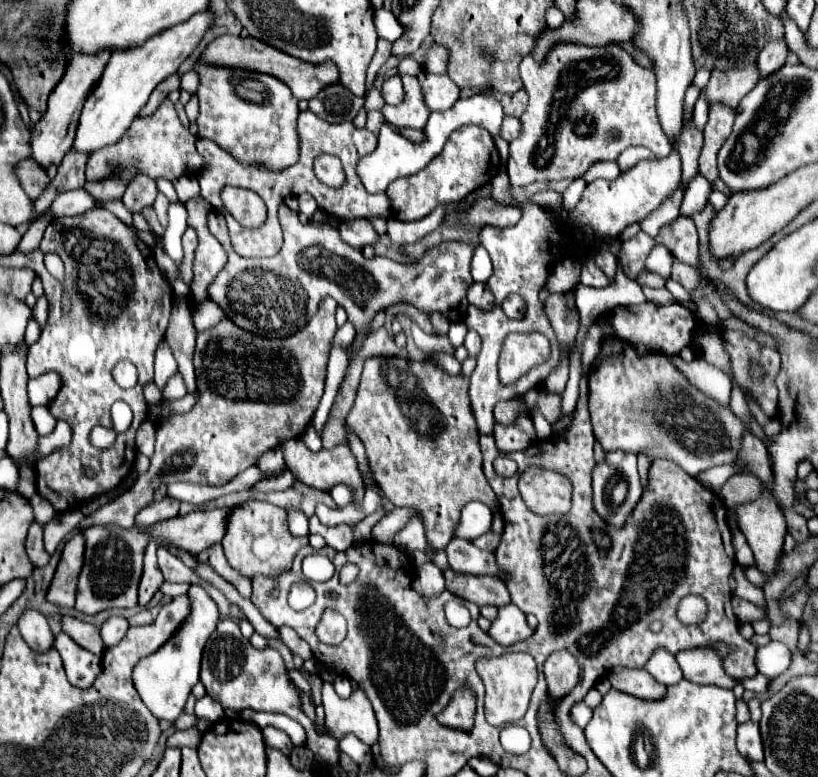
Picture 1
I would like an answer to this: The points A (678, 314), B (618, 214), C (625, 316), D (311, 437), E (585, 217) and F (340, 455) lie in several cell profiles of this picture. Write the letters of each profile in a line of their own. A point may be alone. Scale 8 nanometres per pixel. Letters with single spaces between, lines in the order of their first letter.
A C
B E
D
F

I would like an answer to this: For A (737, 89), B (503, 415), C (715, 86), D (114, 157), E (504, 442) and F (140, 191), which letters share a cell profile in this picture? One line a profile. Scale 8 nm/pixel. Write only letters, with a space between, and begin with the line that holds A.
A C
B
D
E
F

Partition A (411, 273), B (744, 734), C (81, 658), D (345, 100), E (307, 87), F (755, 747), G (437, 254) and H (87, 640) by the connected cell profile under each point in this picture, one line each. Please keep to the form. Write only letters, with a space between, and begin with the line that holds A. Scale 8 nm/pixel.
A G
B F
C
D
E
H

